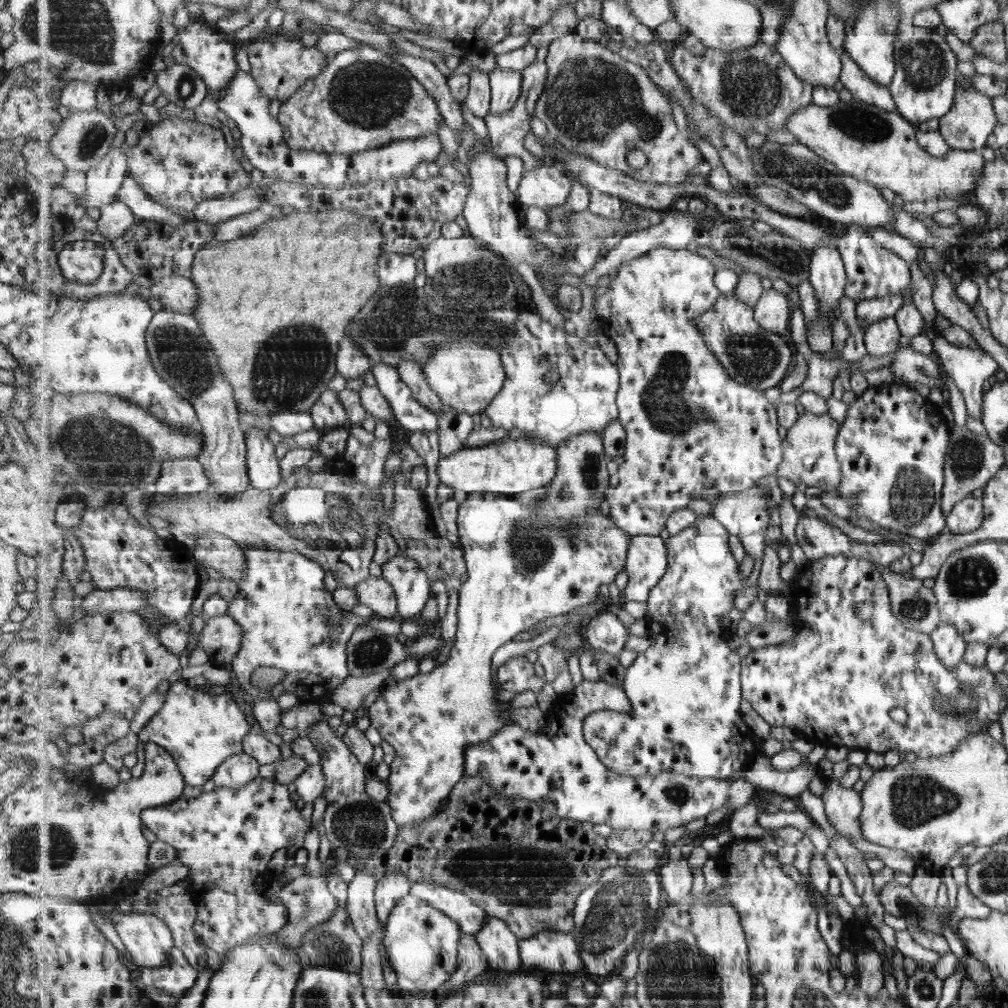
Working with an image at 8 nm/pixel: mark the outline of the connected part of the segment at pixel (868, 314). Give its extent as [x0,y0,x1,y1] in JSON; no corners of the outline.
[856,283,914,324]

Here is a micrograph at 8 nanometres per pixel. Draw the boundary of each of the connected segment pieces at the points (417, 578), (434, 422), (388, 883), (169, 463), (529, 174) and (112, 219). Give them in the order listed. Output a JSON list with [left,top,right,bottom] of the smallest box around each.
[[381,552,431,620],[373,362,439,433],[375,870,412,923],[153,457,210,495],[517,164,573,211],[97,200,138,242]]

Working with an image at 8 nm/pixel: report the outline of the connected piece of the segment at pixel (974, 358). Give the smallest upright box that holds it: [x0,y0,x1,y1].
[932,334,998,418]

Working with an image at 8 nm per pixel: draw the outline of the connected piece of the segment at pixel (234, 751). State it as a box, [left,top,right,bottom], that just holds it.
[131,673,251,786]

